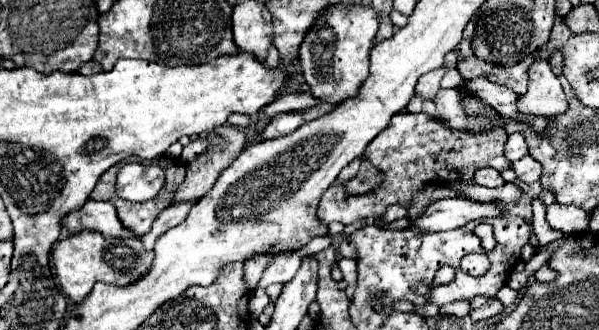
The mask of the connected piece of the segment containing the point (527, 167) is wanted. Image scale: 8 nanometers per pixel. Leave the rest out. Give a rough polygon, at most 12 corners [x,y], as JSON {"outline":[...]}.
{"outline":[[530,155],[512,163],[518,179],[530,185],[540,179],[542,165]]}

